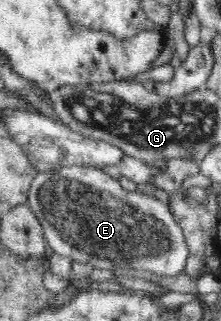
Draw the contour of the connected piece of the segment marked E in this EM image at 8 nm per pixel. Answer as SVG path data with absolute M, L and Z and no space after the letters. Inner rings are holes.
M61 166L39 173L30 183L27 204L41 223L50 253L87 263L93 268L160 270L181 274L189 256L183 229L161 200L136 191L126 191L93 166Z

